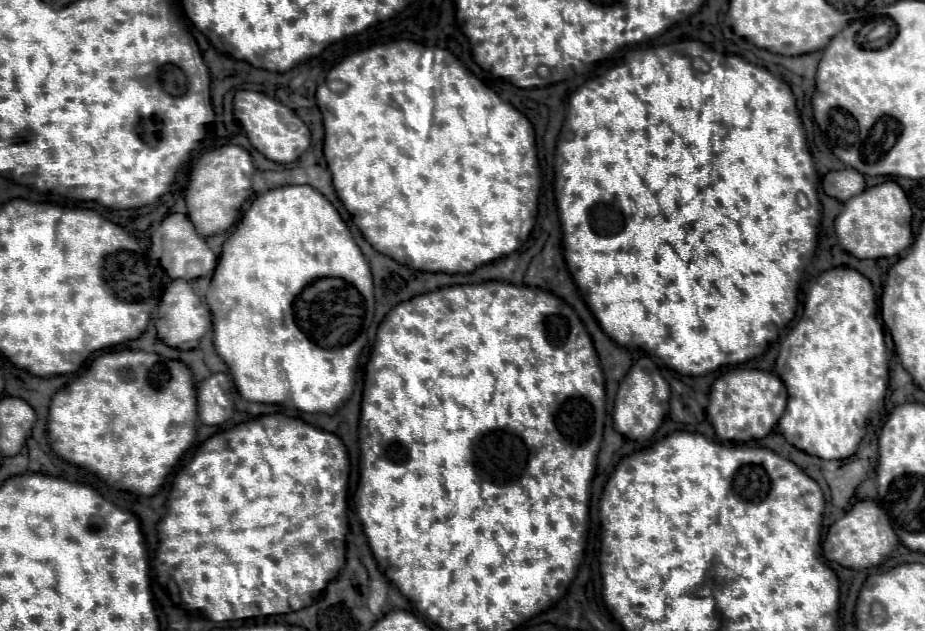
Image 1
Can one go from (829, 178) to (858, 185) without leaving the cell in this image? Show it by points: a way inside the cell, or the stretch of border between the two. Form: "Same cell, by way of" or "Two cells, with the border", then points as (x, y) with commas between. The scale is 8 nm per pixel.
Same cell, by way of (844, 182)

